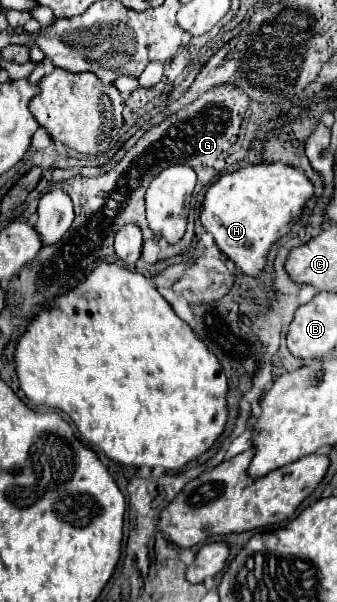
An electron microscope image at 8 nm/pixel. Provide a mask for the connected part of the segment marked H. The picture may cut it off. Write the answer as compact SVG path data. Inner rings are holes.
M283 162L251 164L223 174L205 192L199 220L213 234L219 250L249 276L259 276L269 248L289 232L305 202L313 196L313 184L299 170Z

